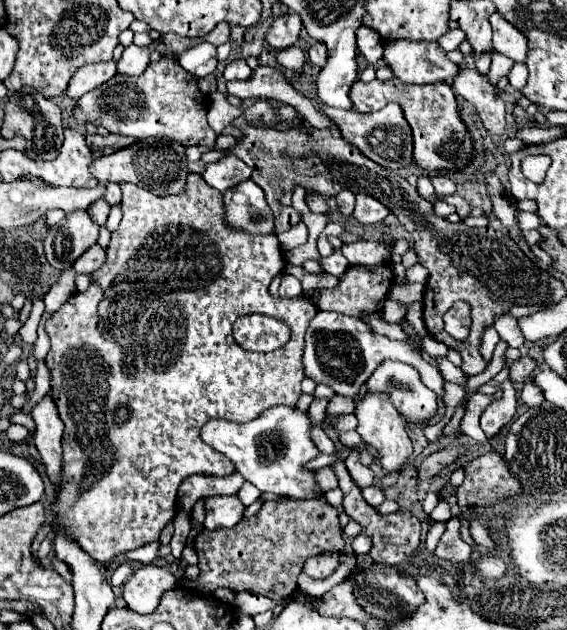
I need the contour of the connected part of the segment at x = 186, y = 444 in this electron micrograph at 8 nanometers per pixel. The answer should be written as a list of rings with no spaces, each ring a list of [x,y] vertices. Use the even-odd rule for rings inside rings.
[[[189,174],[187,188],[179,196],[155,196],[145,188],[139,188],[135,184],[121,184],[123,200],[123,220],[117,232],[111,234],[109,246],[107,246],[107,260],[105,264],[91,274],[91,284],[85,292],[73,294],[47,322],[45,330],[51,338],[51,350],[45,358],[49,372],[51,372],[51,398],[57,406],[59,418],[65,424],[63,432],[63,486],[61,492],[53,504],[53,512],[57,516],[57,522],[81,544],[83,550],[91,558],[95,558],[101,564],[111,564],[115,556],[135,550],[147,542],[159,540],[161,530],[171,522],[177,510],[177,490],[181,482],[189,474],[201,474],[201,476],[229,476],[235,472],[233,462],[229,458],[217,454],[215,450],[209,450],[205,442],[199,438],[201,426],[209,418],[227,418],[235,422],[249,422],[255,420],[259,414],[273,406],[295,406],[301,396],[301,382],[303,382],[303,370],[301,370],[301,350],[303,350],[303,334],[311,322],[311,318],[319,312],[317,306],[307,296],[295,296],[295,298],[275,298],[269,294],[271,280],[283,270],[285,258],[283,250],[279,246],[279,240],[275,234],[247,234],[243,230],[235,230],[225,222],[225,210],[223,210],[223,194],[217,194],[203,178],[201,174]],[[249,312],[257,314],[269,314],[277,320],[289,324],[291,328],[291,340],[273,350],[273,352],[249,352],[243,350],[231,334],[231,326],[239,316],[245,316]]]

